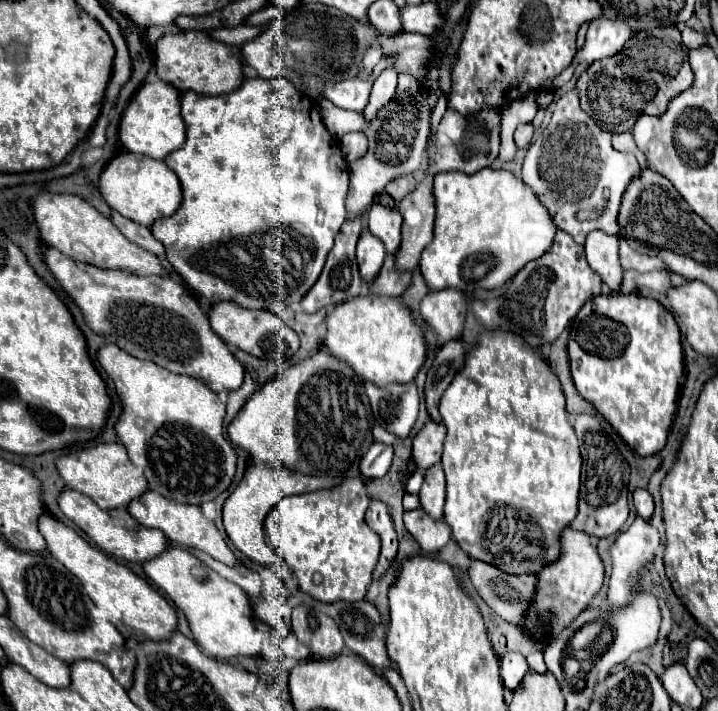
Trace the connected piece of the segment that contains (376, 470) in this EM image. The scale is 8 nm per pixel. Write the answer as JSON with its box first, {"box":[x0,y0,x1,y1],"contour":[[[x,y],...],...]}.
{"box":[359,442,393,478],"contour":[[[375,442],[363,456],[363,460],[359,462],[359,468],[361,468],[361,476],[363,478],[381,478],[389,466],[391,466],[391,460],[393,460],[393,446],[389,444],[381,444],[381,442]]]}

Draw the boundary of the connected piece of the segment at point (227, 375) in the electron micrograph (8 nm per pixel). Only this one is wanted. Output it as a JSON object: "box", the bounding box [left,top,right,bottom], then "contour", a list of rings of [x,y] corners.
{"box":[45,248,243,392],"contour":[[[45,248],[45,262],[81,308],[91,330],[105,336],[107,342],[175,374],[201,378],[213,392],[237,390],[243,384],[243,366],[227,344],[215,336],[209,318],[187,292],[179,276],[135,276],[119,270],[103,270],[93,264],[75,262],[55,248]]]}

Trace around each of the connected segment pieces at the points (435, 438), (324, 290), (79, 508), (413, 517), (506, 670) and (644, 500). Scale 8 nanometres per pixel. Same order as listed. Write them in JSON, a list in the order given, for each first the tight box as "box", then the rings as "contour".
[{"box":[413,420,445,470],"contour":[[[427,420],[425,426],[417,432],[413,438],[413,458],[419,470],[427,470],[441,460],[445,432],[445,424],[437,424],[433,420]]]},{"box":[301,216,367,312],"contour":[[[359,216],[359,220],[345,220],[343,222],[343,228],[339,230],[339,236],[335,236],[335,244],[327,256],[327,262],[325,262],[325,268],[323,268],[319,280],[315,282],[311,292],[307,292],[307,298],[301,300],[301,308],[305,312],[317,312],[321,308],[335,306],[343,300],[351,300],[361,294],[363,280],[361,280],[361,274],[359,274],[357,262],[355,262],[355,244],[365,228],[367,228],[367,216]]]},{"box":[59,490,167,562],"contour":[[[63,490],[59,496],[59,508],[63,514],[73,520],[103,552],[121,558],[125,562],[147,562],[161,554],[167,548],[167,538],[159,530],[139,526],[127,510],[101,510],[89,496],[83,496],[75,490]]]},{"box":[403,508,451,552],"contour":[[[423,508],[407,510],[403,514],[403,522],[413,538],[419,542],[423,552],[439,552],[451,538],[451,528],[445,520],[431,520]]]},{"box":[501,652,529,690],"contour":[[[507,652],[501,656],[501,678],[507,690],[515,690],[523,676],[527,674],[529,666],[523,654],[519,652]]]},{"box":[633,488,653,520],"contour":[[[637,488],[633,492],[633,504],[635,504],[635,510],[637,510],[637,514],[641,518],[645,518],[645,520],[651,518],[651,514],[653,514],[653,498],[651,498],[651,494],[647,490]]]}]

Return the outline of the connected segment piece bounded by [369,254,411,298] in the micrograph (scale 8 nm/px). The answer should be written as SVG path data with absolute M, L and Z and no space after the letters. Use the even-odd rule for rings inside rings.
M387 254L377 280L369 284L369 292L399 298L409 288L409 284L411 284L411 272L399 272L395 268L395 258L391 254Z

